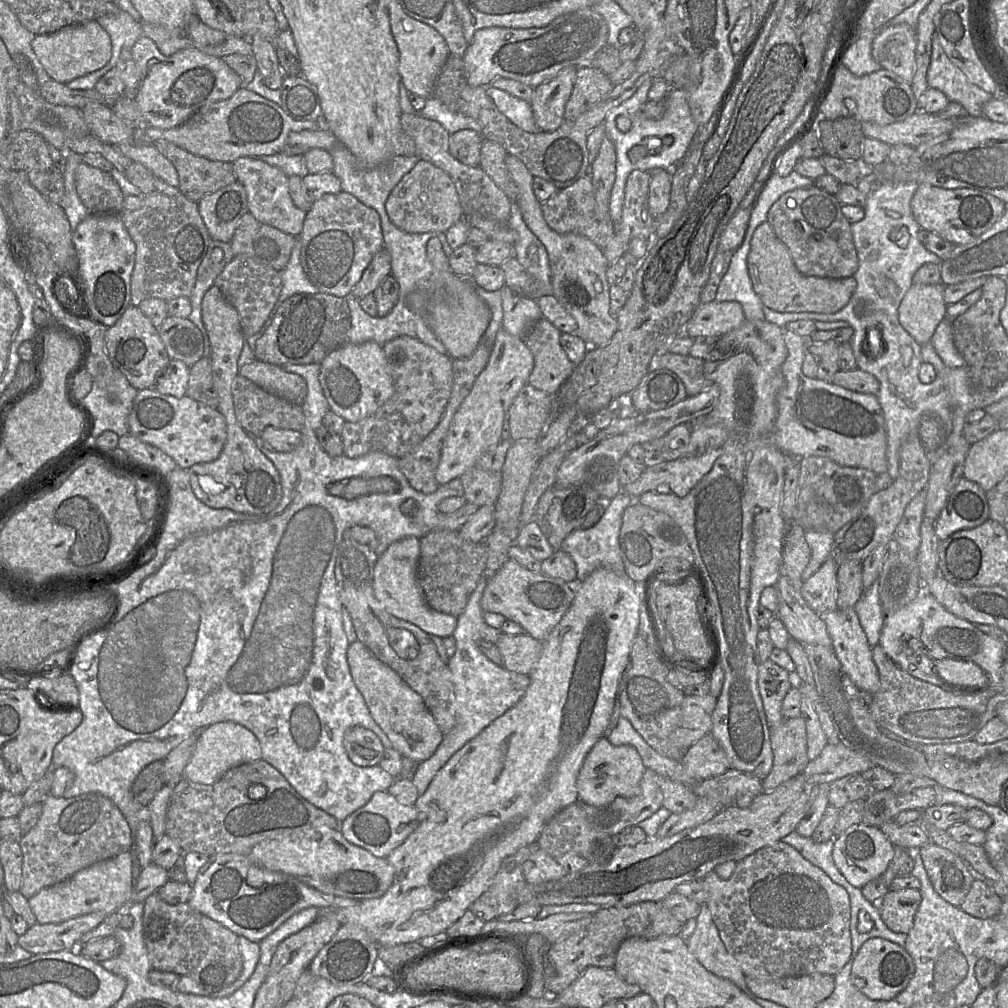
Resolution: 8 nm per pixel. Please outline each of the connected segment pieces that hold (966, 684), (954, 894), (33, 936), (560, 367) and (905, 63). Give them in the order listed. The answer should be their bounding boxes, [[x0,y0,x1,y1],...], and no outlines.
[[935,658,988,689],[919,842,974,907],[18,912,106,955],[523,317,575,394],[872,24,916,84]]

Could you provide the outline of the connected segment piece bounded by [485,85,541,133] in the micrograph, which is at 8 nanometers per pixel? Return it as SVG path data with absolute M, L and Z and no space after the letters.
M491 85L485 87L487 95L493 100L498 110L513 124L528 133L541 131L528 102Z

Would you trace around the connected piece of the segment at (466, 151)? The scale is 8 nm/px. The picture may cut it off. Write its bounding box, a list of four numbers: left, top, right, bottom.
[450,129,484,166]

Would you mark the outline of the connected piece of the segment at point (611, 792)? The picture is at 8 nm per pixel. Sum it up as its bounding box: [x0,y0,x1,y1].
[577,738,646,807]

